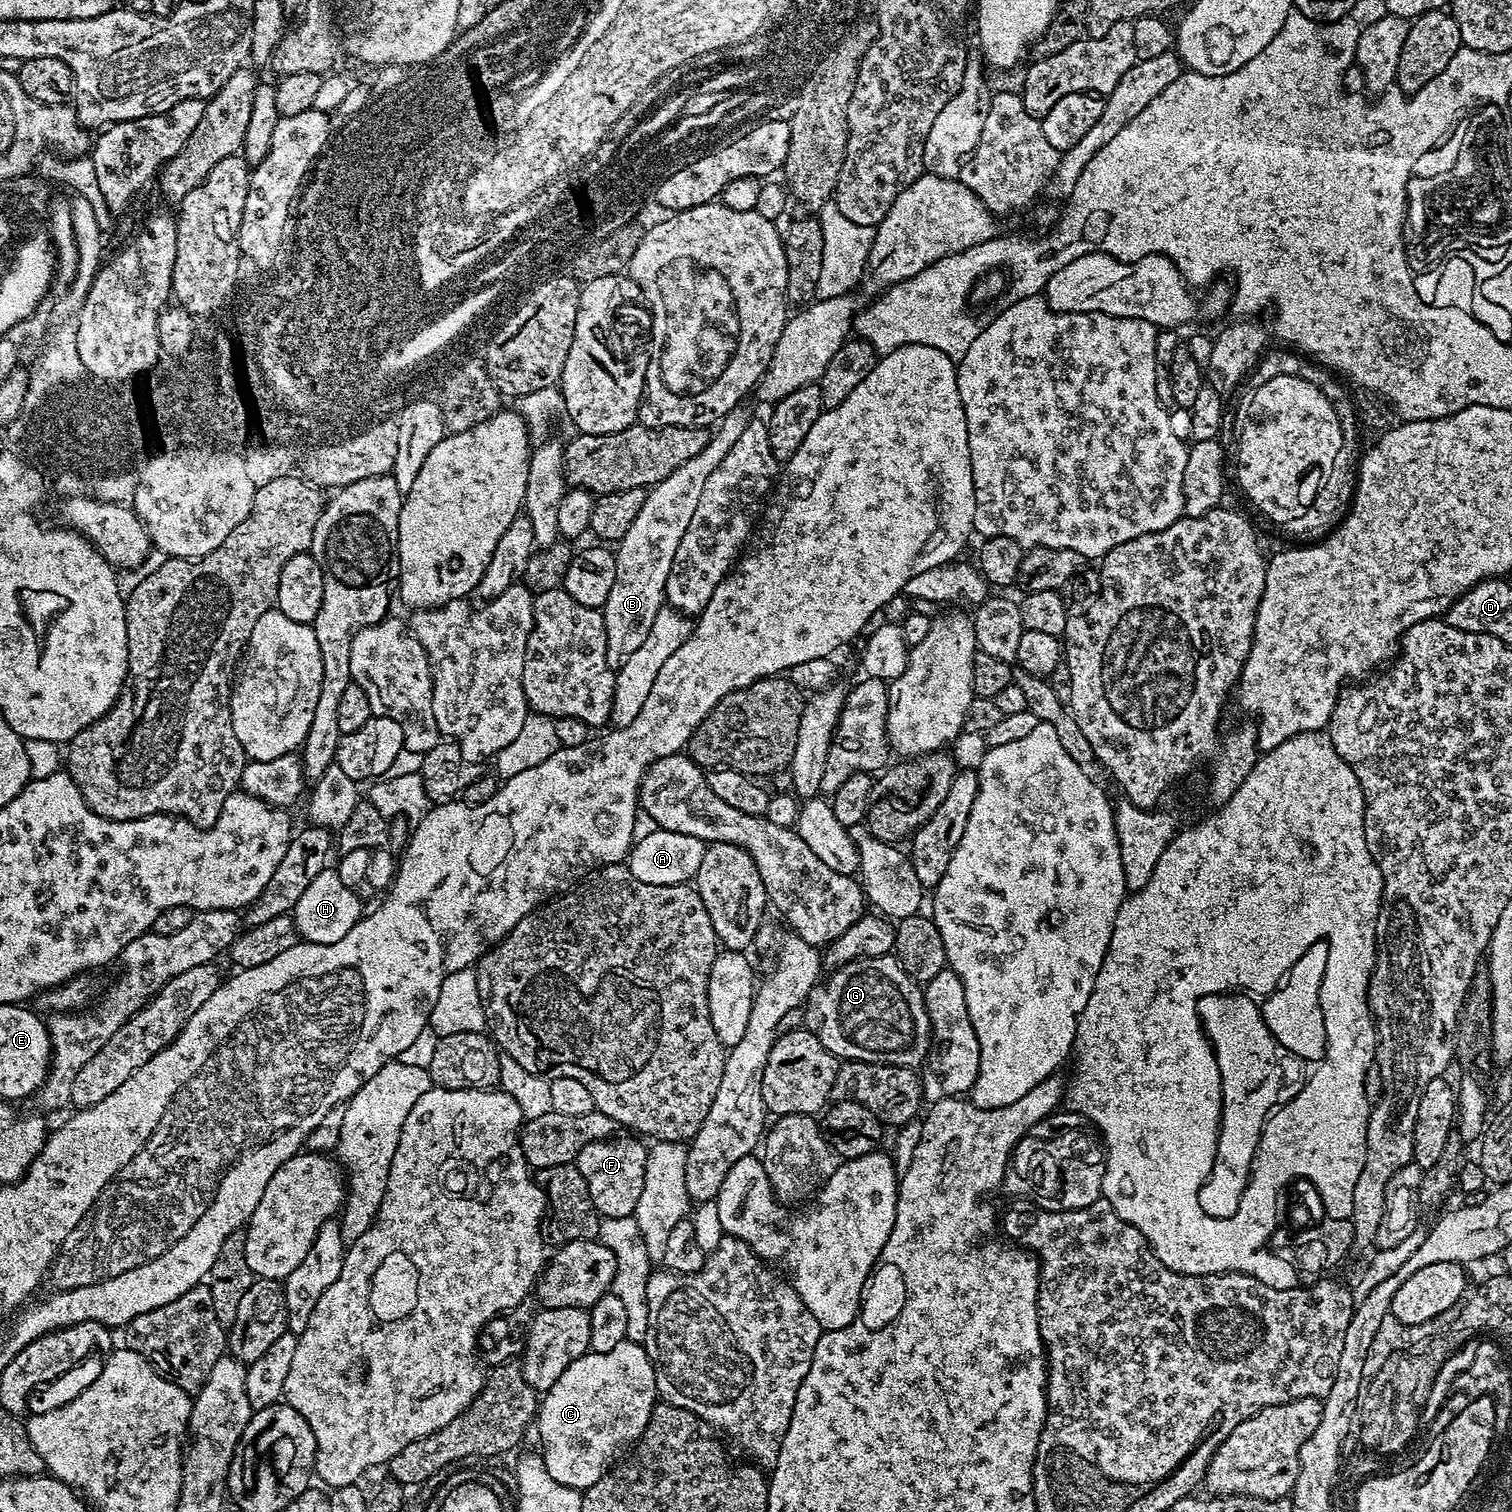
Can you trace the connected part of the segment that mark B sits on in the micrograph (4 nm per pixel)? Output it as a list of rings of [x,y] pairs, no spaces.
[[[741,406],[727,412],[718,421],[718,427],[715,429],[717,432],[713,431],[709,435],[706,446],[699,454],[694,454],[690,462],[682,462],[682,466],[678,466],[674,474],[662,478],[662,482],[653,484],[647,489],[648,497],[646,502],[642,502],[642,511],[638,514],[638,518],[634,518],[630,530],[626,530],[624,537],[619,540],[618,547],[615,549],[614,586],[610,589],[610,598],[606,598],[602,609],[606,626],[606,662],[613,670],[619,670],[626,662],[626,658],[630,658],[630,654],[634,654],[634,650],[638,650],[638,646],[646,642],[650,634],[650,626],[654,626],[654,618],[658,618],[658,610],[665,607],[666,578],[670,574],[670,566],[674,566],[674,554],[678,554],[678,542],[682,542],[682,534],[686,534],[686,526],[690,526],[690,518],[694,518],[694,510],[698,510],[698,502],[702,499],[706,478],[710,478],[710,474],[718,470],[722,458],[730,454],[730,446],[734,446],[734,442],[742,438],[742,430],[746,430],[750,419],[750,413],[746,408]]]

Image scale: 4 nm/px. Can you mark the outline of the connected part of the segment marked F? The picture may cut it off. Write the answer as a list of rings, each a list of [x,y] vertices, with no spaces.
[[[620,1134],[611,1140],[595,1140],[590,1142],[590,1146],[582,1146],[574,1162],[582,1178],[586,1178],[586,1186],[590,1186],[590,1199],[594,1201],[596,1211],[601,1217],[631,1216],[638,1206],[638,1198],[641,1197],[649,1145],[635,1135],[624,1135],[628,1136]]]

